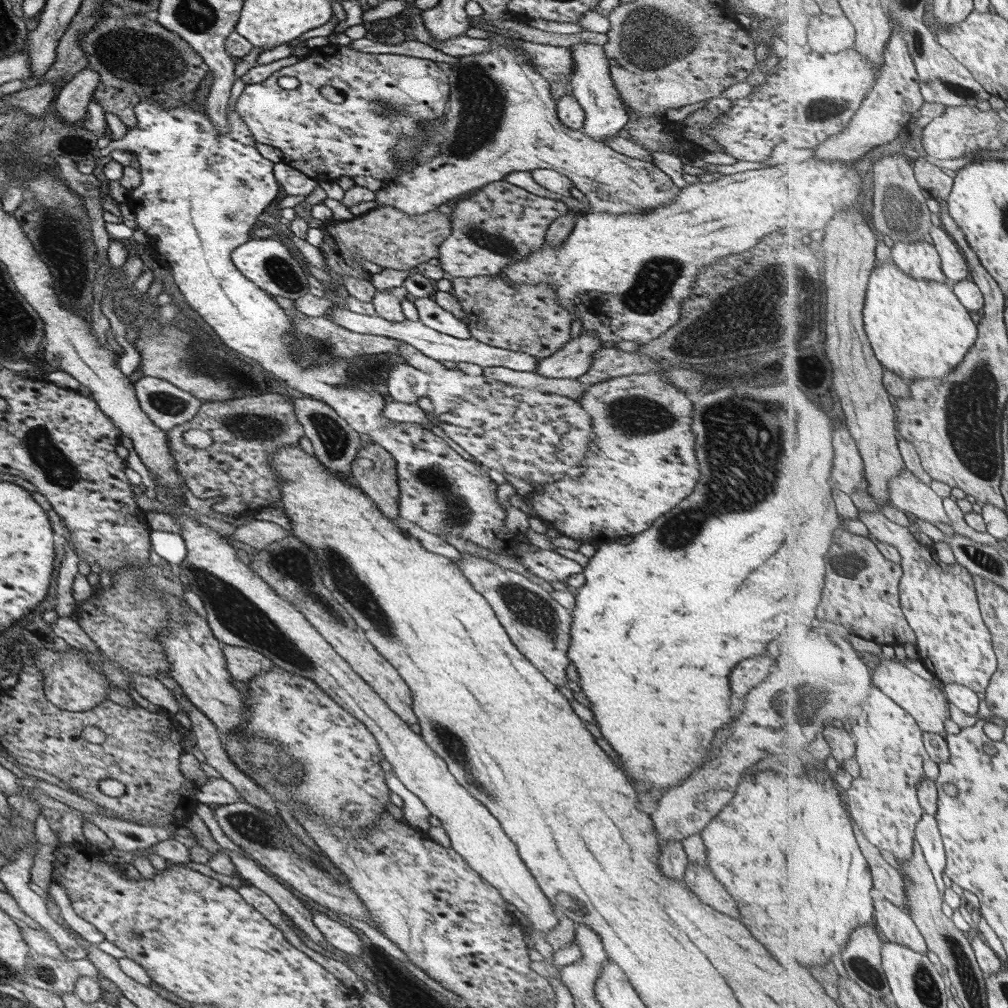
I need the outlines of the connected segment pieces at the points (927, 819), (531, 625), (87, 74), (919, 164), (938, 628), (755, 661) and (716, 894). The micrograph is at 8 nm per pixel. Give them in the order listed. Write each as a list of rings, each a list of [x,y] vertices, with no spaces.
[[[924,813],[924,817],[916,827],[916,838],[924,850],[929,868],[931,868],[931,872],[933,872],[933,876],[943,892],[945,890],[943,872],[946,872],[947,857],[936,816]]]
[[[460,553],[460,560],[452,560],[465,575],[469,584],[487,601],[496,619],[507,633],[509,640],[516,649],[551,683],[555,686],[568,686],[570,682],[565,675],[565,668],[570,664],[567,656],[570,643],[570,612],[565,610],[551,595],[529,581],[522,575],[503,569],[497,563],[489,563],[485,559]]]
[[[89,67],[82,68],[57,90],[51,104],[52,110],[55,110],[55,114],[62,121],[69,124],[82,120],[98,82],[99,77],[94,70]]]
[[[920,157],[914,163],[914,171],[919,184],[926,191],[926,198],[948,200],[952,193],[955,178],[947,176],[945,170]]]
[[[880,511],[860,513],[859,520],[867,526],[870,535],[891,544],[900,553],[904,577],[900,582],[900,601],[905,616],[916,631],[919,660],[944,684],[968,686],[977,693],[987,691],[997,672],[997,653],[993,636],[983,622],[973,574],[953,563],[943,565],[934,549],[919,543],[913,532],[887,519]]]
[[[755,656],[755,658],[741,660],[729,674],[729,690],[733,696],[737,696],[735,700],[740,702],[754,686],[764,682],[771,666],[773,660],[769,656]]]
[[[688,860],[683,880],[689,886],[689,890],[693,890],[693,894],[697,894],[697,898],[701,902],[705,902],[707,906],[711,906],[713,910],[717,910],[721,914],[729,914],[731,918],[737,918],[735,902],[729,898],[729,894],[725,894],[723,886],[711,876],[709,870],[695,866],[695,863],[689,863]]]

